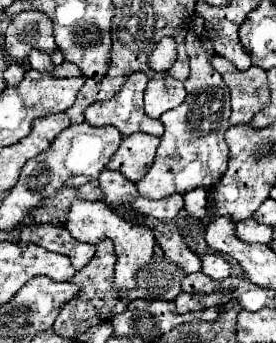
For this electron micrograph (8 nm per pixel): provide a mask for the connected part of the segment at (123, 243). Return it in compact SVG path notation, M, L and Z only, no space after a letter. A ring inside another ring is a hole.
M75 200L69 208L69 214L65 218L65 228L71 232L71 236L79 242L87 244L99 244L103 238L109 238L117 248L117 264L115 264L115 286L117 288L133 288L137 284L137 270L147 266L153 260L153 248L155 238L147 224L133 224L119 214L115 214L105 202L101 200Z

